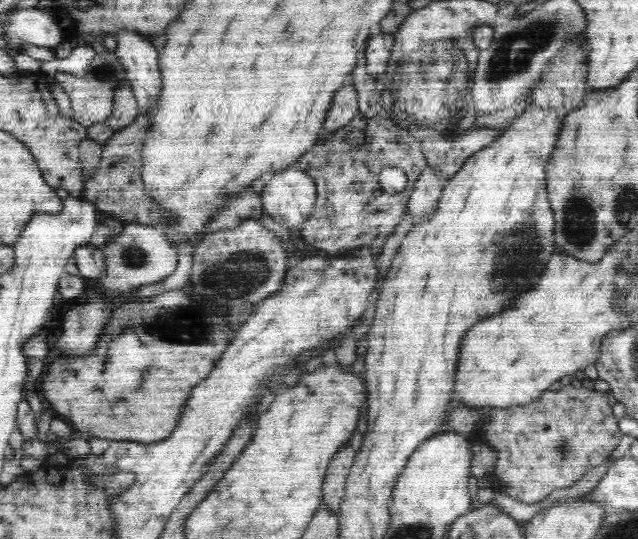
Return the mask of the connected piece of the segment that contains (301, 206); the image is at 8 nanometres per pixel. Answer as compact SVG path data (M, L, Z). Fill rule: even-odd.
M285 170L275 174L261 192L264 212L296 233L311 216L316 200L315 180L302 170Z

